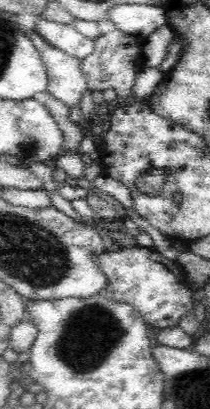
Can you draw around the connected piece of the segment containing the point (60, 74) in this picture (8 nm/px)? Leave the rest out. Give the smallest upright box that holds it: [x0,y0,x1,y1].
[24,28,87,108]

